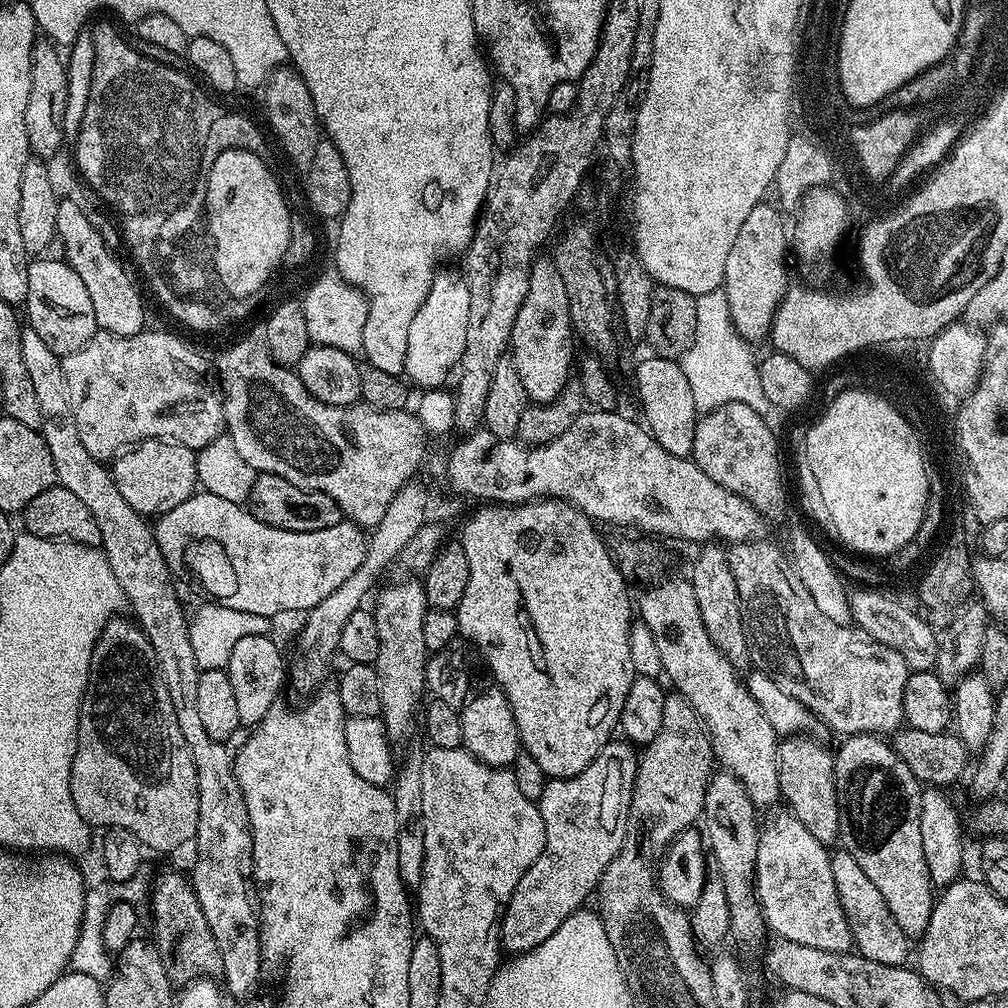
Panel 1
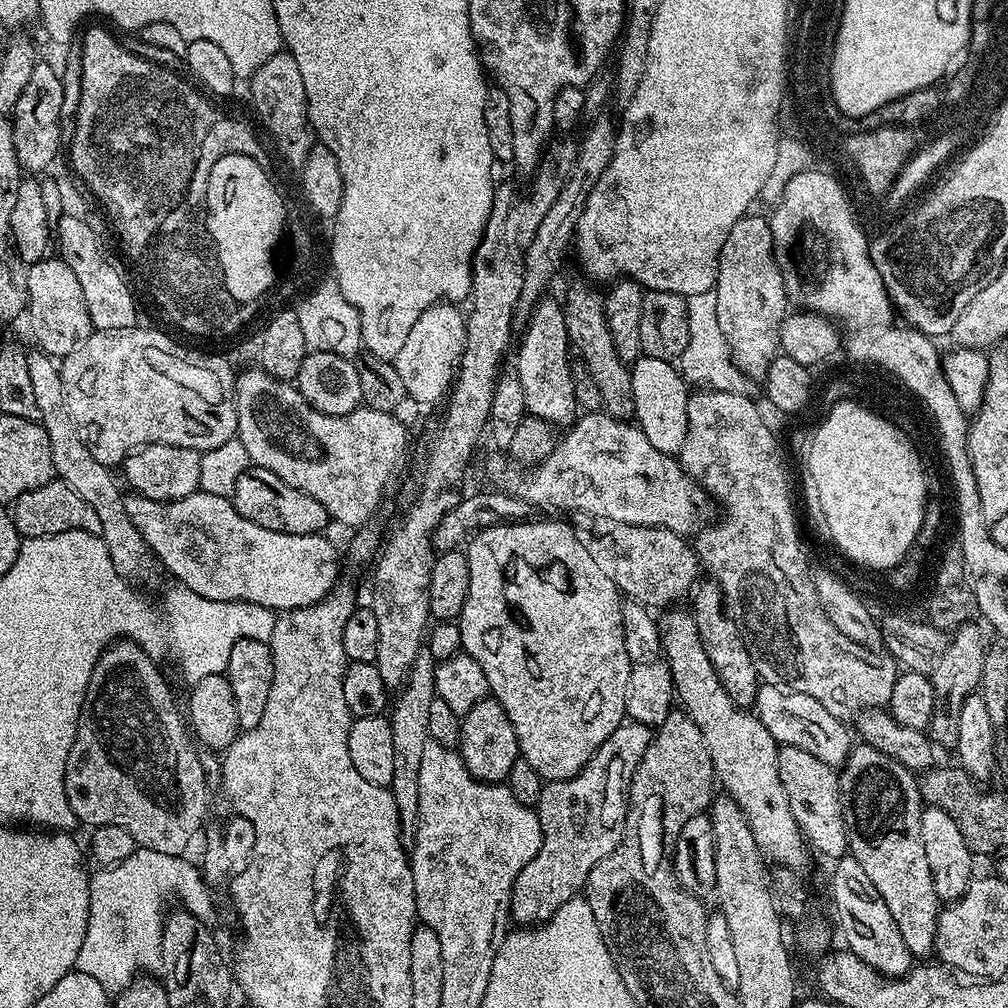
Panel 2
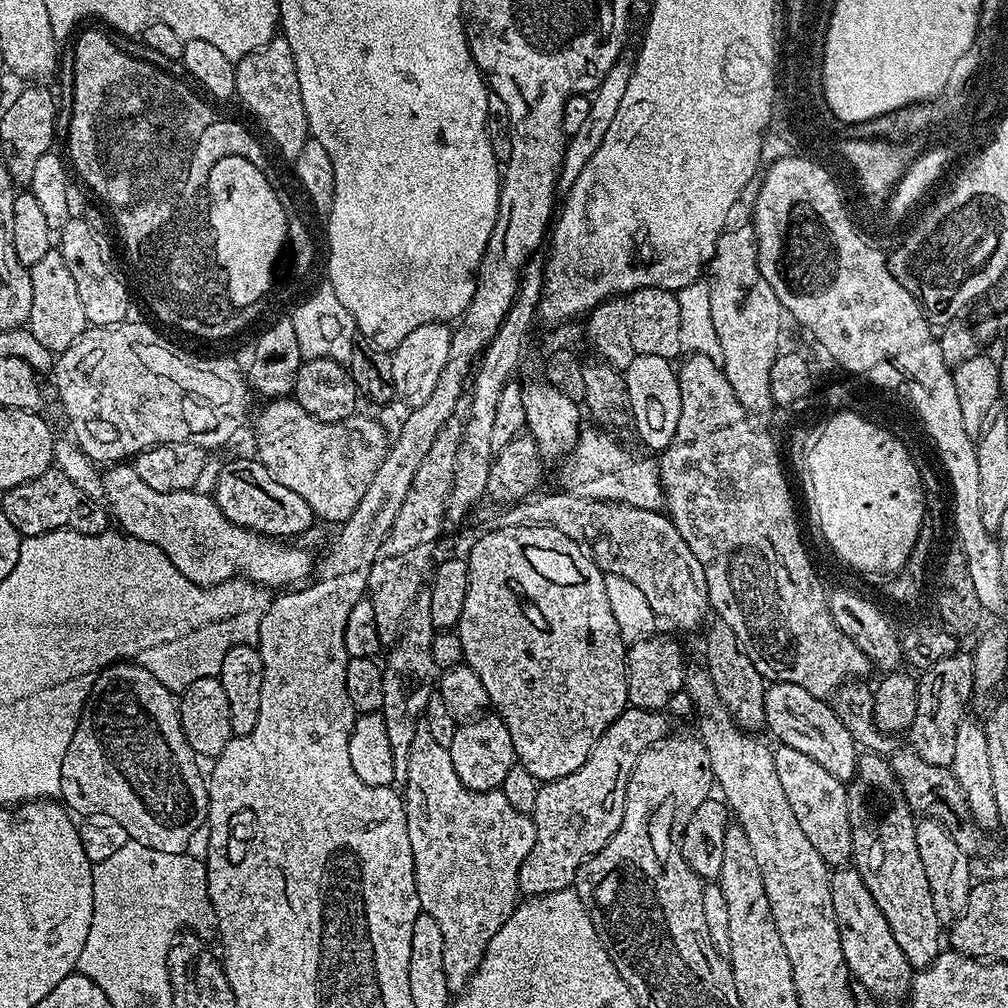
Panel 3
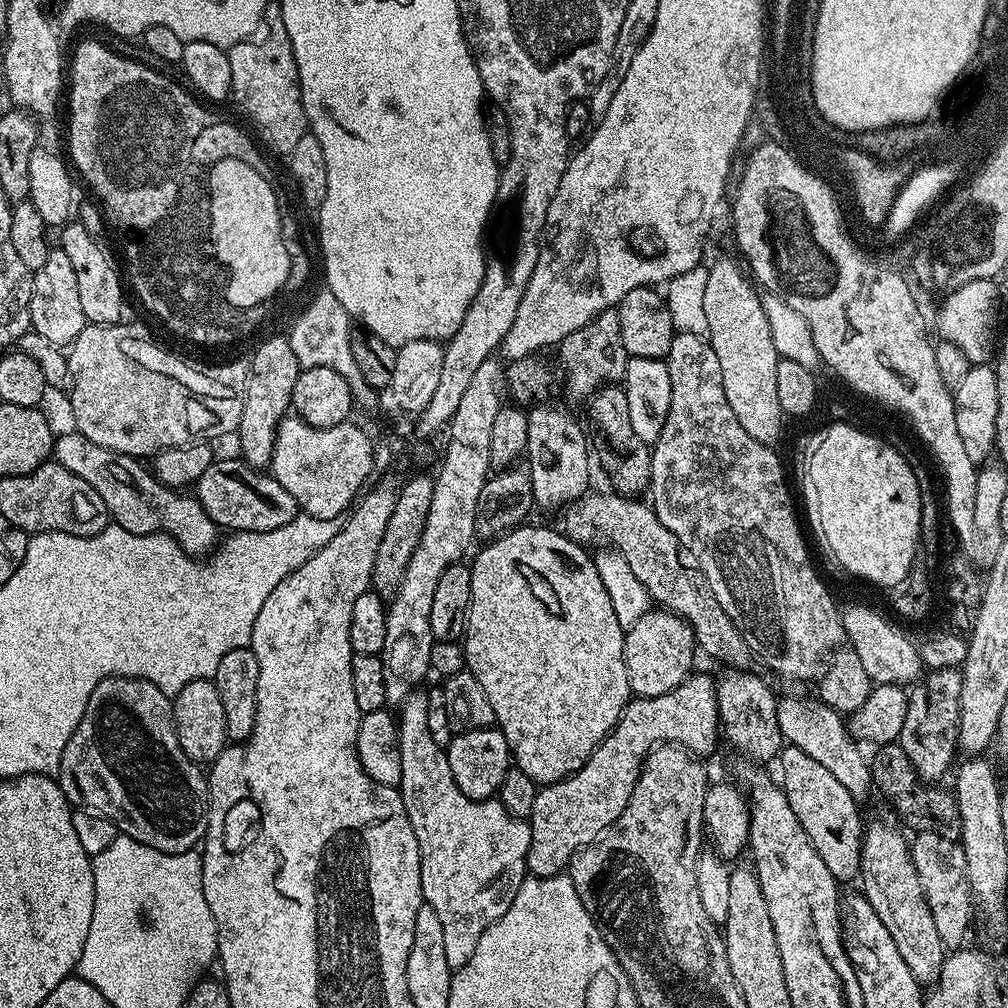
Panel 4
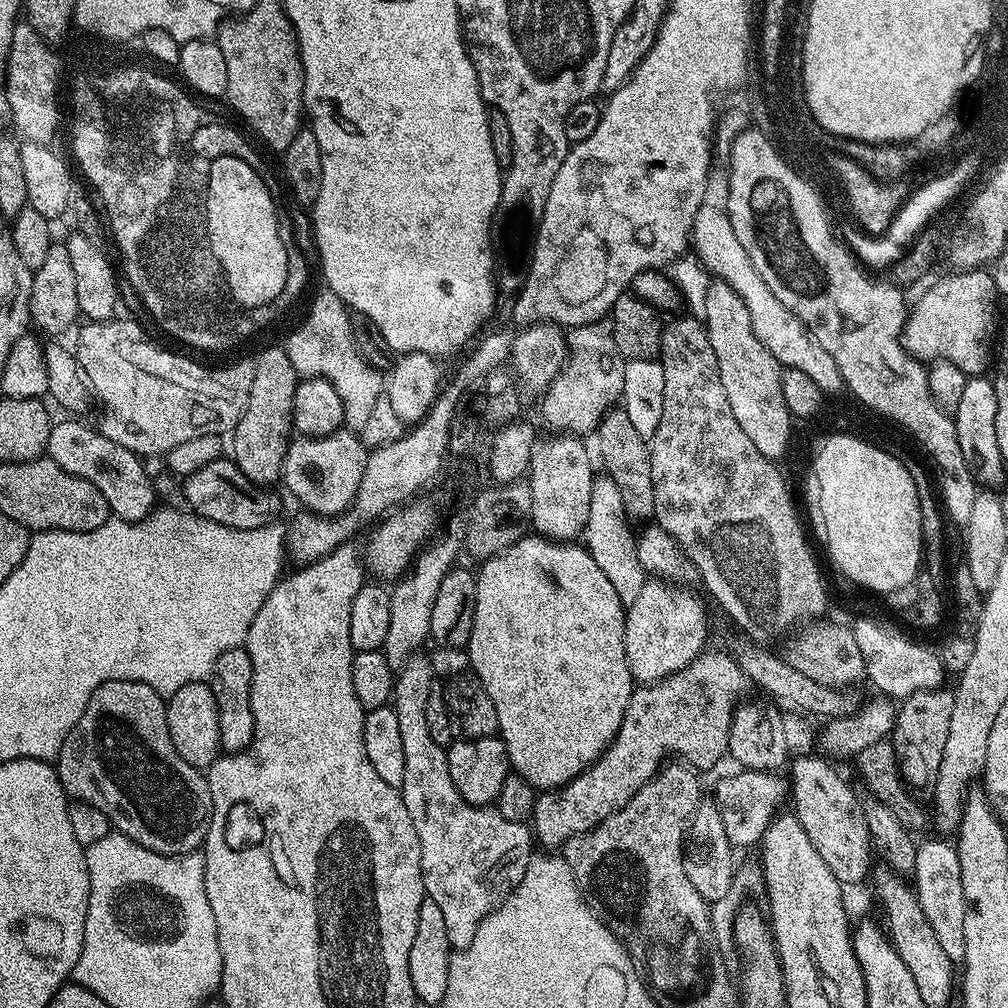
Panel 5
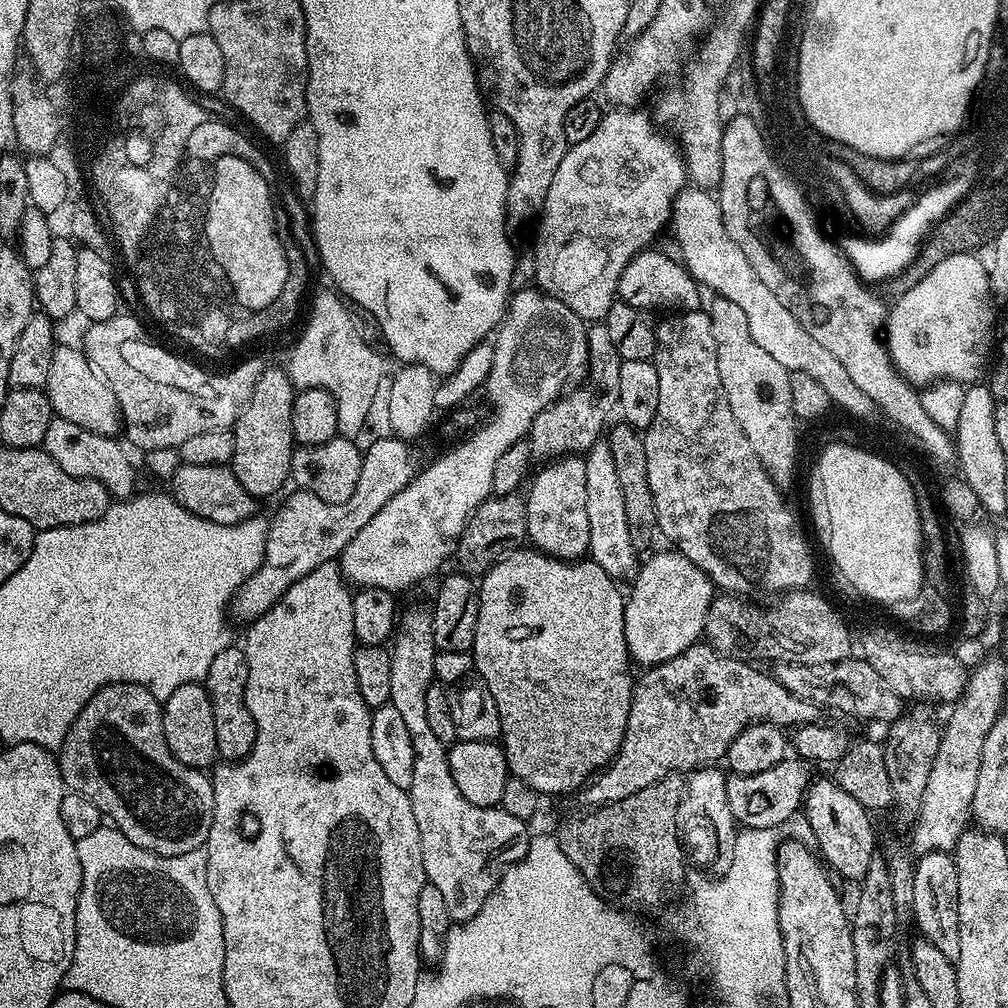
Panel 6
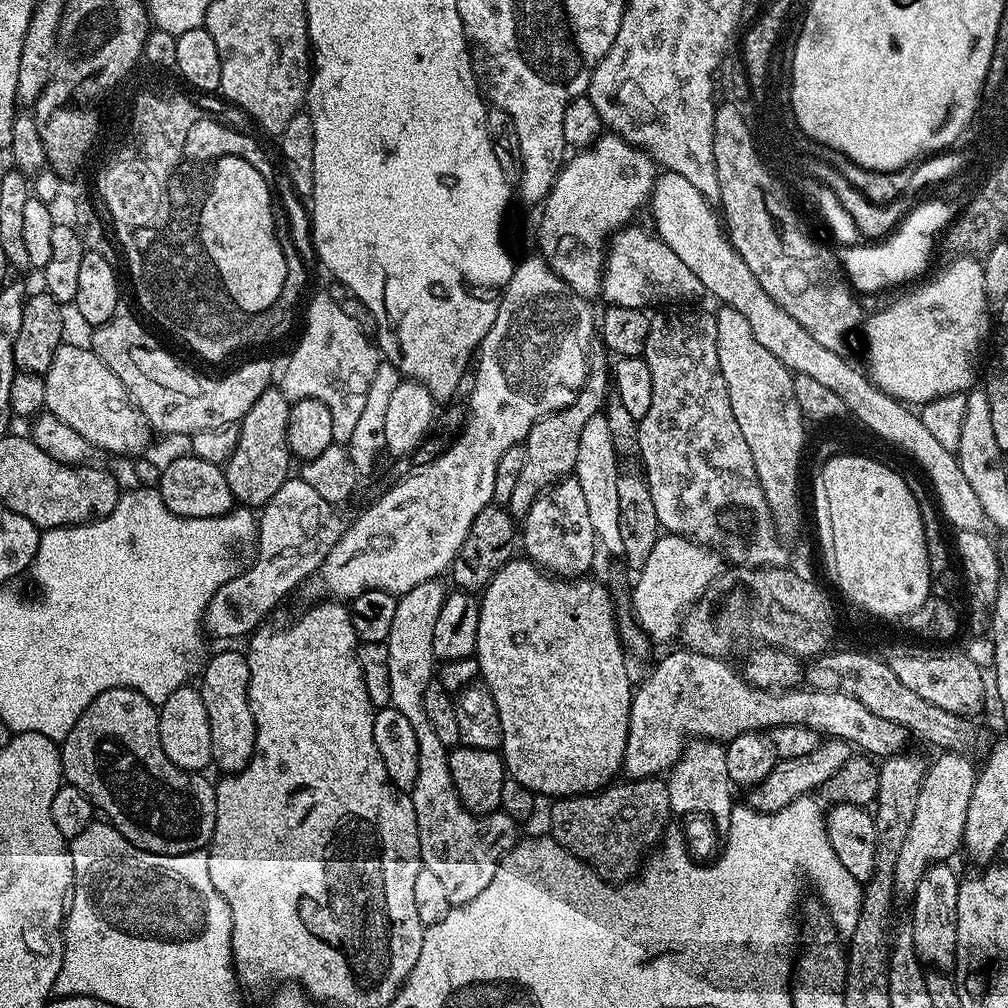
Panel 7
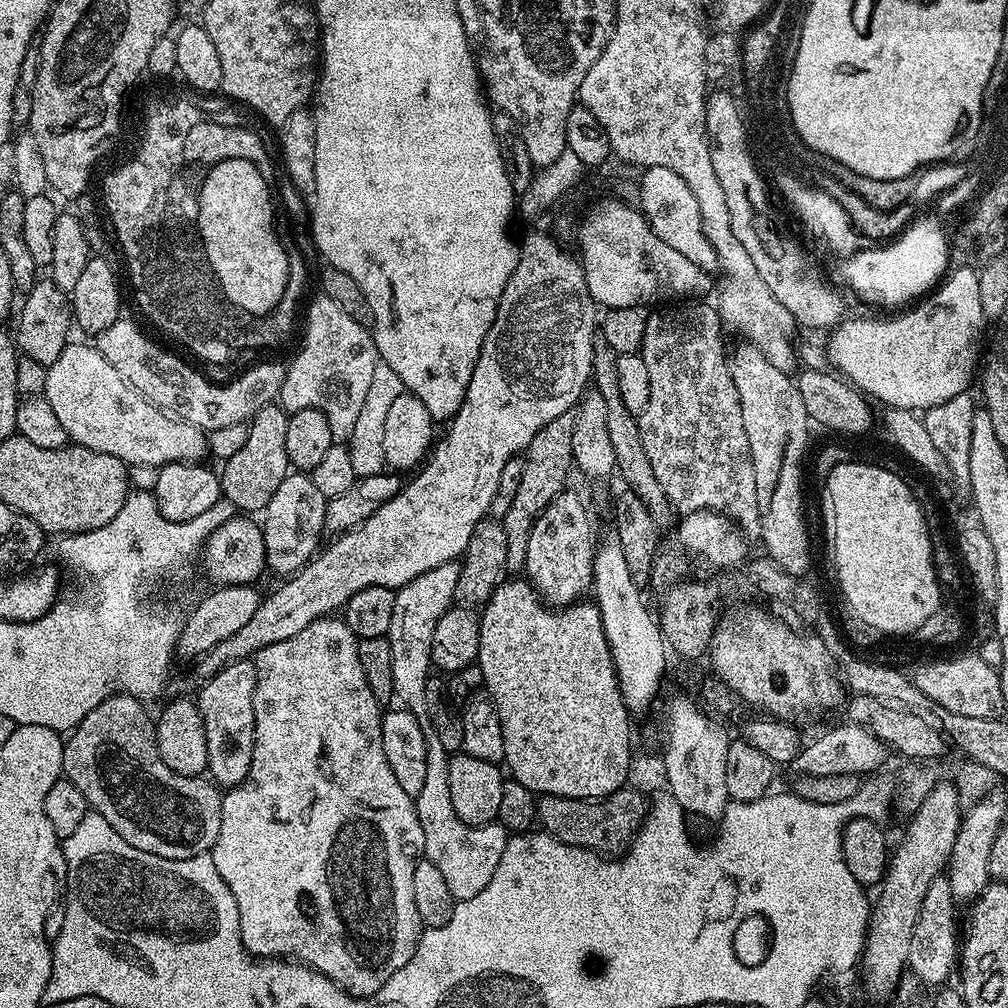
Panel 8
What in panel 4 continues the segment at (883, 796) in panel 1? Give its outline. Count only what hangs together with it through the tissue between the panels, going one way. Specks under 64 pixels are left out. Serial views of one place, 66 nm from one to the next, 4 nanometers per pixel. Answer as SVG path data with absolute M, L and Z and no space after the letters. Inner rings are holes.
M887 815L878 817L864 829L858 880L859 883L864 883L863 896L868 899L870 906L874 906L878 918L882 918L882 923L890 938L894 938L894 946L898 946L898 954L902 954L910 974L914 974L920 985L931 986L942 970L946 949L938 935L934 914L930 914L930 906L926 906L926 894L912 861L909 837L898 823L897 817Z

